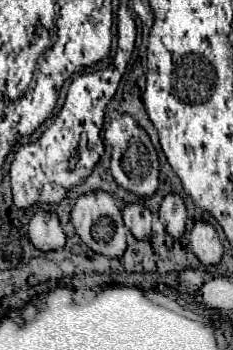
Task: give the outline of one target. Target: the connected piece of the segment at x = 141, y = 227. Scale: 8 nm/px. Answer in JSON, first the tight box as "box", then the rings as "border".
{"box":[123,203,151,239],"border":[[[129,203],[123,209],[123,221],[135,239],[147,239],[151,235],[151,211],[143,203]]]}

